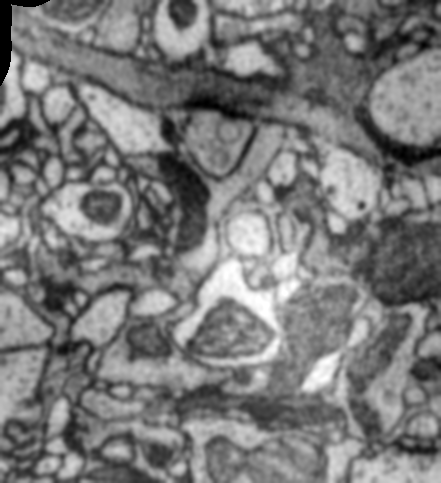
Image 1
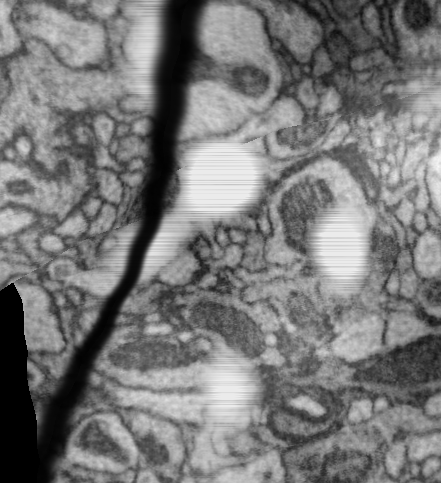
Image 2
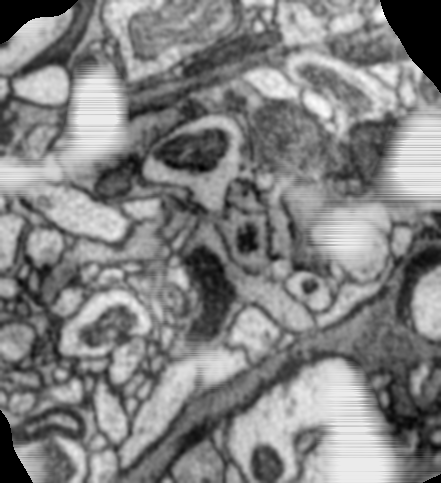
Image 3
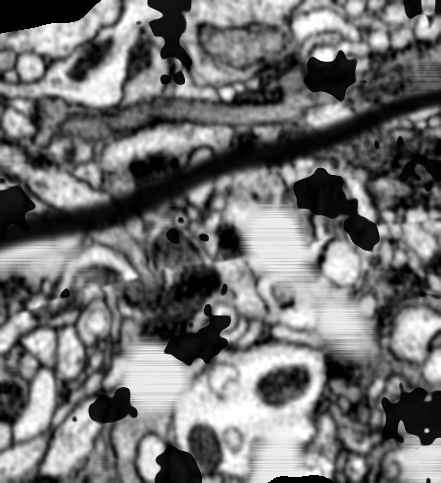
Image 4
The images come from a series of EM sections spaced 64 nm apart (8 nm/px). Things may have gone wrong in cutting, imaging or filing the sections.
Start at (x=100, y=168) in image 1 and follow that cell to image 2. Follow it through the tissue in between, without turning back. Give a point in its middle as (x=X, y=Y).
(x=104, y=224)

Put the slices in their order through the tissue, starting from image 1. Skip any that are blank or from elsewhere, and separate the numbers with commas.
1, 3, 4, 2

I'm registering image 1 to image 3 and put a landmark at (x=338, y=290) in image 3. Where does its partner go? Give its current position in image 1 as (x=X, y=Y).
(x=313, y=153)

